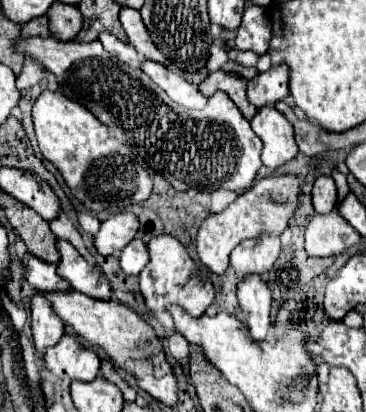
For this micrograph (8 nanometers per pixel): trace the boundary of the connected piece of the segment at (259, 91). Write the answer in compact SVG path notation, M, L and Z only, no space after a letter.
M272 66L248 82L248 100L256 108L272 106L288 96L288 66Z

